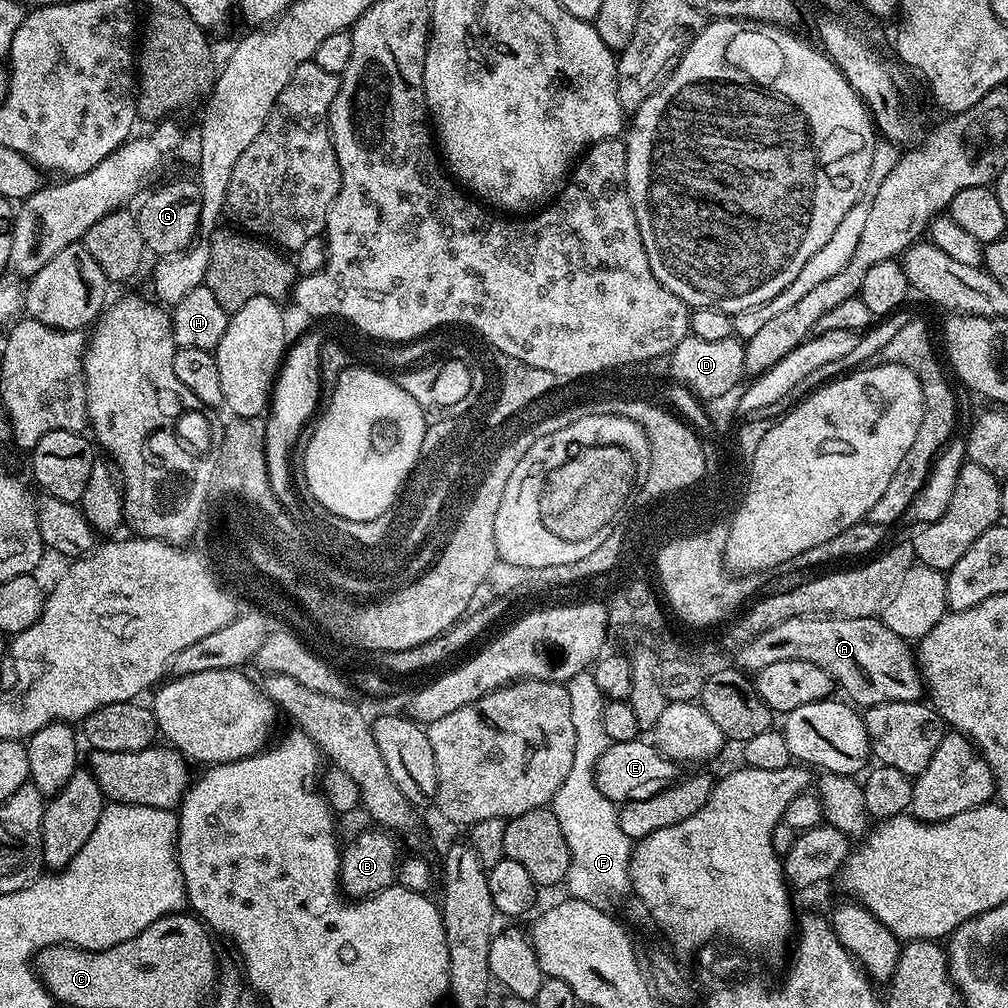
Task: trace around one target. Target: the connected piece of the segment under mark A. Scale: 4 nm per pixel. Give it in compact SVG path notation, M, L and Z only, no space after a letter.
M876 616L786 618L786 622L770 626L770 630L735 649L734 656L735 667L748 674L762 671L770 666L770 662L814 662L814 666L830 674L833 685L839 691L841 688L845 692L843 695L853 705L864 710L886 702L914 702L920 700L926 692L913 645L894 634L894 630L890 630L890 626L886 626L883 619Z

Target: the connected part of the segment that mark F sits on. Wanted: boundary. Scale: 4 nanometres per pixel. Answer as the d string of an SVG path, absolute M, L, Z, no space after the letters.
M591 670L574 674L566 682L570 694L570 719L574 722L574 766L570 766L570 774L566 774L566 782L558 786L550 805L554 818L558 818L558 826L562 826L562 838L566 838L566 846L572 855L572 865L566 877L567 895L574 900L585 900L597 906L609 906L625 891L629 891L628 863L632 857L634 842L618 826L618 808L610 798L602 794L596 785L596 763L598 758L608 749L610 741L606 738L606 729L602 714L606 703L604 695L598 690Z

